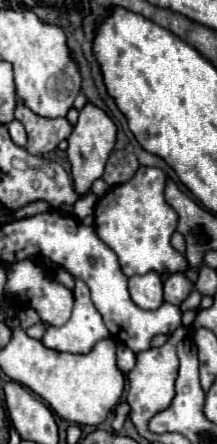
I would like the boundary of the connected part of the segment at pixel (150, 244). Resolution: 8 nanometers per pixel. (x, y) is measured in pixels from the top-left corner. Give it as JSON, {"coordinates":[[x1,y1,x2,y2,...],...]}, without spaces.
{"coordinates":[[139,167,131,181,109,189,95,207,95,231,117,253,121,269,127,277,143,275,149,271,183,273,195,283,197,273,191,271,185,257,173,249,171,235,177,227,177,213,165,201,167,177,157,167]]}

